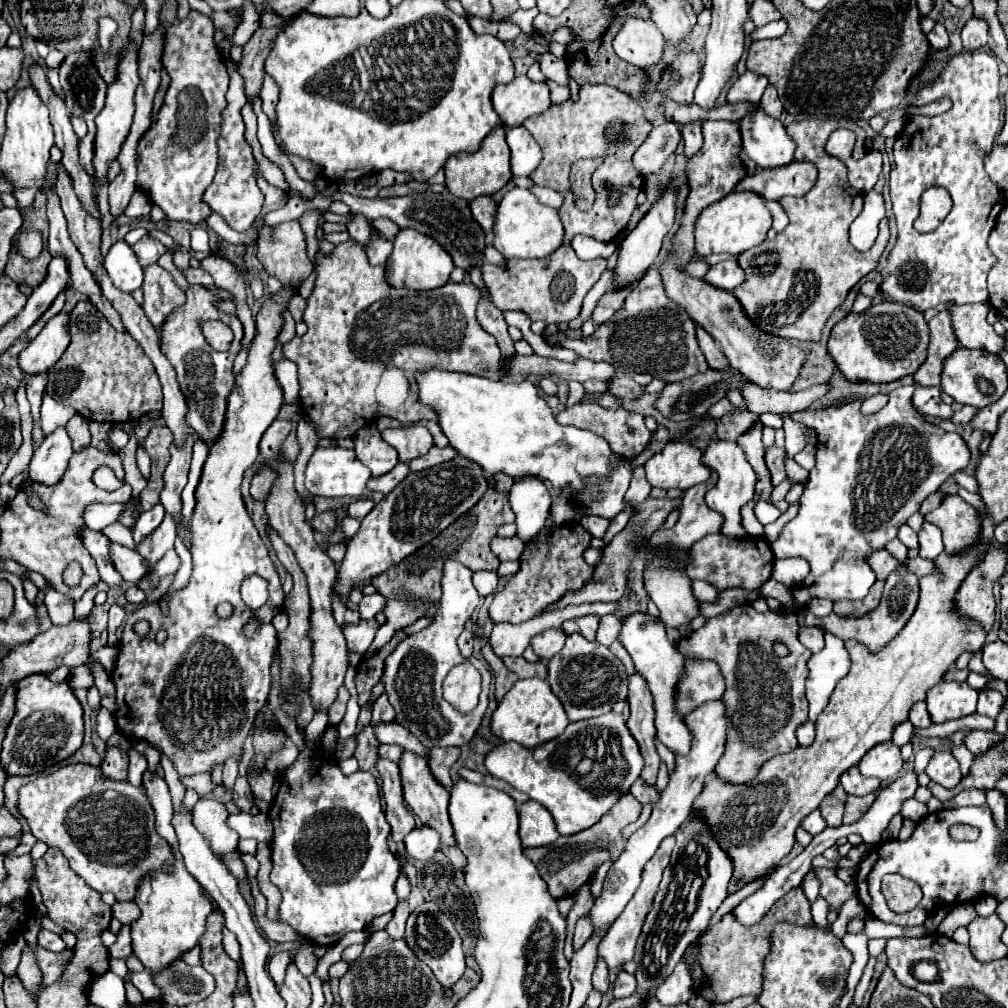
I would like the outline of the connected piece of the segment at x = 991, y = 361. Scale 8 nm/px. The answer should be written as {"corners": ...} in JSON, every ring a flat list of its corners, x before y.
{"corners":[[957,347,957,351,945,357,945,367,941,371,941,391,951,395,961,405,973,405,977,409,995,403,1007,391,1007,373,999,355,987,351,975,351,967,347]]}

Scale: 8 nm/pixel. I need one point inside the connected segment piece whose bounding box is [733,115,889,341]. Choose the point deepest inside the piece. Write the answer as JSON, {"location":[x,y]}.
{"location":[792,284]}

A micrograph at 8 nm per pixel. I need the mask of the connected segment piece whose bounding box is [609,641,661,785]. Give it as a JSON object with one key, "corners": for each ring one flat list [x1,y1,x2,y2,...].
{"corners":[[615,641,611,647,611,653,623,661,627,673,631,675,629,677,629,695,627,695,627,703,629,703,629,719,627,719,627,727,633,735,633,739,637,741,639,749,641,749,641,755,643,755,643,761,645,761,645,767,643,767,643,773,641,777,653,785,655,779,657,779,657,771,659,771,659,753,655,749,655,725,653,725,653,719,655,719,655,709,653,709,653,697,647,689,647,683,645,679,635,673,633,669,633,661,629,657,629,653,621,647,619,641]]}

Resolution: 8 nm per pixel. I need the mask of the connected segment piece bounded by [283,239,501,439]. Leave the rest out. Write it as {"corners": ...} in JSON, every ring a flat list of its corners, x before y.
{"corners":[[351,239,335,245,329,255,317,251,315,273,315,287,307,299,303,315,309,329,305,335,293,337,283,345,283,357,299,367,299,401,321,439,353,437,365,423,381,415,393,417,401,423,421,419,437,421,437,413,419,401,419,387,415,381,415,373,419,371,439,369,501,379,501,375,497,375,499,347,493,335,483,331,475,319,481,295,473,283,449,281,433,291,393,289,385,279,383,267,371,267,363,247]]}

